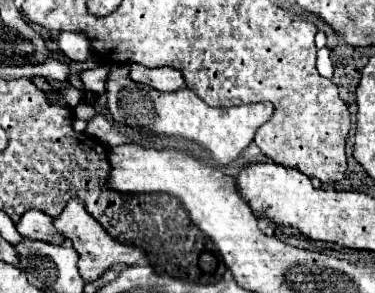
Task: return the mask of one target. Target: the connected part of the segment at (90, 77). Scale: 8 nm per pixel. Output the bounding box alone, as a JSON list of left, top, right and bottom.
[82,65,110,97]

